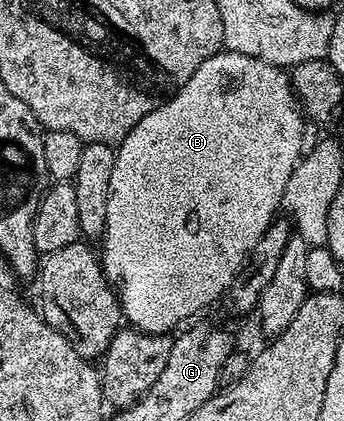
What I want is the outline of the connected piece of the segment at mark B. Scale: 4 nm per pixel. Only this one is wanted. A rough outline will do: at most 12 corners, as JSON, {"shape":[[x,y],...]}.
{"shape":[[221,51],[115,146],[123,320],[171,334],[277,220],[306,118]]}

